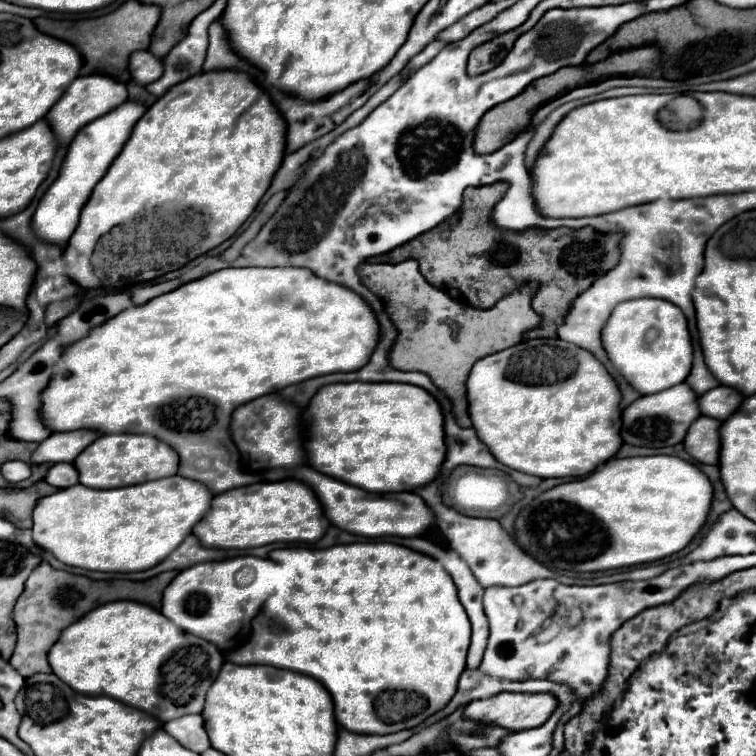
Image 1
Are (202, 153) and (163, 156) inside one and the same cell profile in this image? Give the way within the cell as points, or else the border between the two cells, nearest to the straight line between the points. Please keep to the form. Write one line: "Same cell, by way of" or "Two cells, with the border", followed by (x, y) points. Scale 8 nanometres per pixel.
Same cell, by way of (197, 155)

